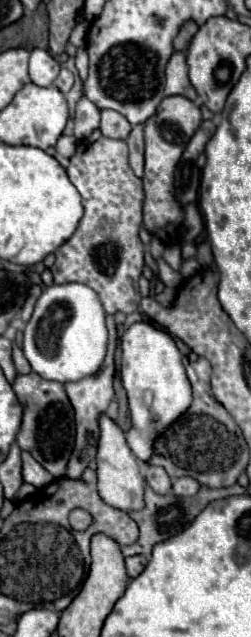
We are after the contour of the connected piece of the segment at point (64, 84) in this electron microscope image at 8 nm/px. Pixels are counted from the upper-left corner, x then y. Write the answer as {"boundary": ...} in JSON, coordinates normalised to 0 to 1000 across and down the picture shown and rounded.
{"boundary":[[[263,105],[239,111],[239,118],[231,118],[231,121],[223,121],[223,127],[215,127],[215,133],[223,133],[255,149],[279,143],[287,130],[295,130],[295,118],[287,118]]]}

